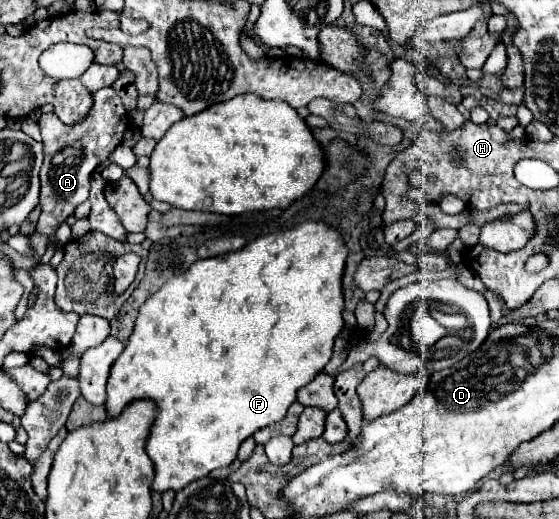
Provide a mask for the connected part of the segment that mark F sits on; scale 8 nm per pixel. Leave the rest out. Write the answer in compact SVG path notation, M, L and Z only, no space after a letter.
M308 220L308 222L298 224L286 232L260 236L254 242L250 242L244 250L238 250L236 254L224 254L220 258L196 260L188 272L170 278L158 292L154 292L140 306L138 318L134 324L134 332L128 338L124 352L120 354L120 358L114 362L114 366L110 370L110 378L108 378L108 386L106 386L108 398L106 398L104 406L106 406L108 418L116 418L122 414L122 410L132 400L150 400L156 404L158 412L156 412L156 418L150 426L150 436L146 440L146 450L150 450L148 454L154 462L154 482L152 482L154 492L166 492L166 490L178 492L184 486L188 486L192 480L208 476L216 468L230 466L236 460L238 446L248 436L252 436L256 430L280 422L284 418L288 406L296 400L298 388L312 382L316 378L316 374L320 374L324 370L324 366L328 364L328 360L332 356L334 338L338 336L338 332L344 326L344 320L342 320L342 310L344 310L342 272L344 272L346 254L348 254L348 250L344 246L344 240L340 238L340 234L334 228L330 228L324 222Z

